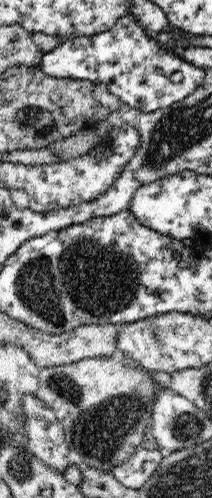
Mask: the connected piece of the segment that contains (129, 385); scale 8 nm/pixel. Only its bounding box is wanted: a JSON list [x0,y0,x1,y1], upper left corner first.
[34,355,164,472]

